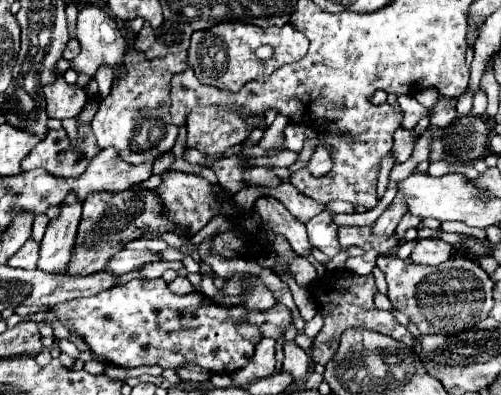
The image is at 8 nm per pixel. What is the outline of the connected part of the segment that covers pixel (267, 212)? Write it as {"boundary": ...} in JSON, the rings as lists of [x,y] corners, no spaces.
{"boundary":[[[261,196],[255,202],[255,210],[261,216],[261,220],[265,222],[265,228],[273,230],[275,234],[281,232],[289,240],[289,244],[297,256],[303,256],[303,258],[311,256],[313,246],[307,240],[305,224],[295,220],[279,200],[275,200],[271,196]]]}

